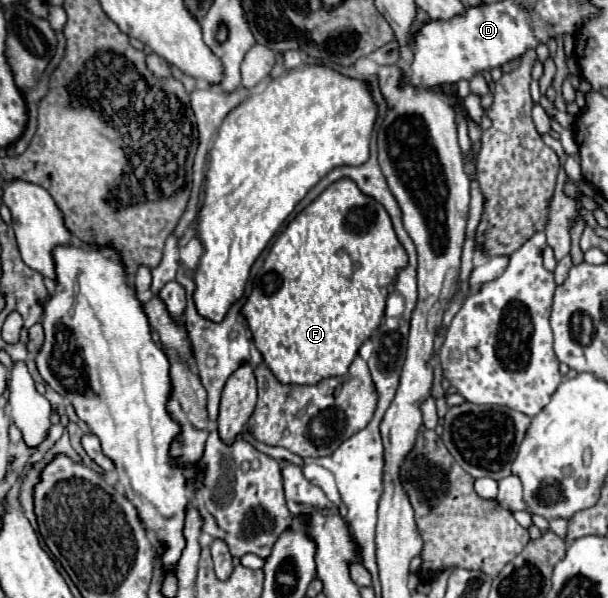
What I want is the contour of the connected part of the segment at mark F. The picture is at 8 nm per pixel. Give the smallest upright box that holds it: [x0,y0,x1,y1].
[241,179,405,385]

